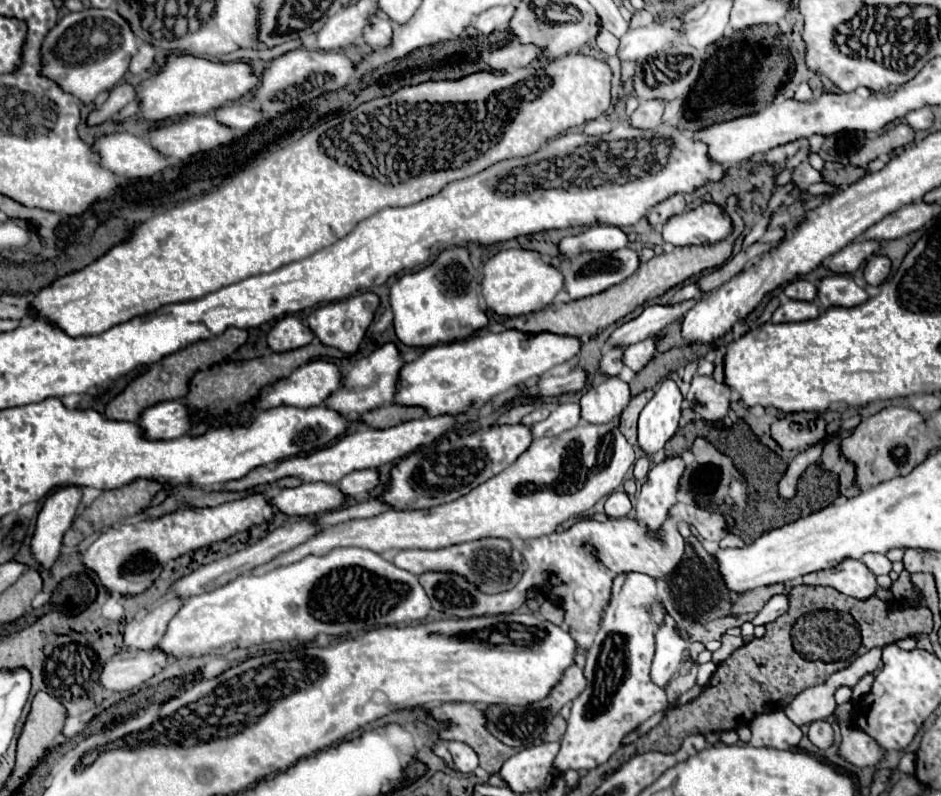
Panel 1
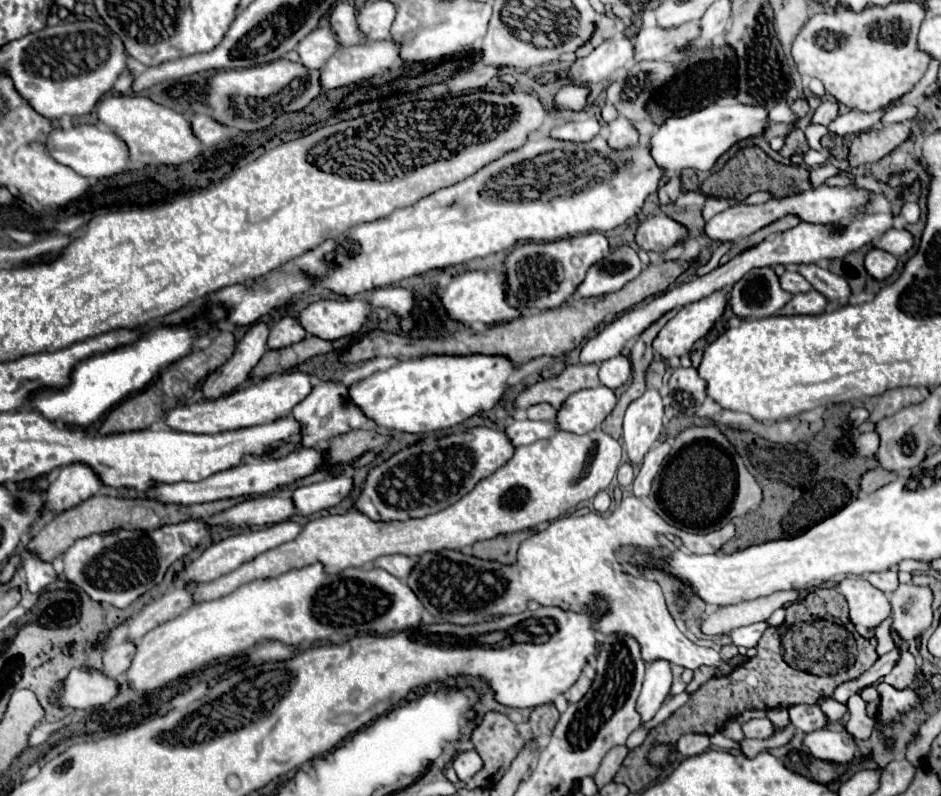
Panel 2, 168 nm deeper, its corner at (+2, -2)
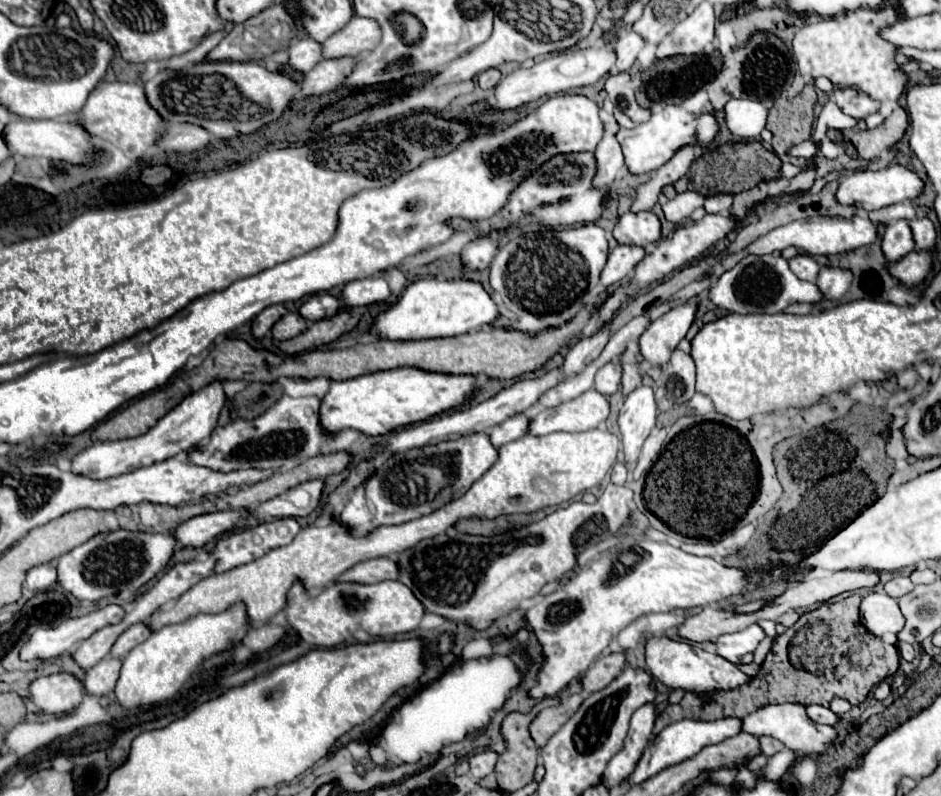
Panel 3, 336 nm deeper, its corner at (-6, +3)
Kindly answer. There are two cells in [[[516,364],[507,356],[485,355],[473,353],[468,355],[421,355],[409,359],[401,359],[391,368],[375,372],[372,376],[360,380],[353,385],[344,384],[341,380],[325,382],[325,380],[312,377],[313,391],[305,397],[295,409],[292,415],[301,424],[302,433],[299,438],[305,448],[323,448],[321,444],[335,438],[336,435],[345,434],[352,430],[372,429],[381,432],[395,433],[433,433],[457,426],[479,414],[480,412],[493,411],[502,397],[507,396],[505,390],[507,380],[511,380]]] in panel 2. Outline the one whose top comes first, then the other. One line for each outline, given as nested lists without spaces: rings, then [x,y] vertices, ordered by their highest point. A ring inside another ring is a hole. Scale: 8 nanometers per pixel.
[[[421,355],[401,359],[391,368],[351,385],[349,401],[357,404],[381,432],[433,433],[457,426],[479,414],[493,411],[502,397],[516,364],[507,356]]]
[[[313,376],[311,382],[313,391],[292,410],[292,415],[302,427],[299,440],[303,447],[323,448],[324,444],[321,444],[323,440],[326,440],[325,443],[327,443],[336,435],[345,434],[352,430],[377,430],[376,424],[363,413],[362,409],[349,401],[351,385],[344,384],[341,380],[325,382],[317,376]]]

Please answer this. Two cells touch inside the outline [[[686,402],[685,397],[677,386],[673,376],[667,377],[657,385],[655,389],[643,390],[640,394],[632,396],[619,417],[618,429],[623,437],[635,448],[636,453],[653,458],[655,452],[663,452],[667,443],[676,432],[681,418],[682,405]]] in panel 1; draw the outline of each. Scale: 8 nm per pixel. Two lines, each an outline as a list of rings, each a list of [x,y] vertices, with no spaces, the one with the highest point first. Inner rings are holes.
[[[673,376],[667,377],[657,385],[653,398],[645,404],[637,420],[637,444],[640,447],[641,454],[653,458],[655,452],[659,452],[659,454],[663,452],[665,443],[678,432],[678,423],[682,415],[681,407],[685,402],[686,399],[681,395],[681,391]]]
[[[655,389],[643,390],[640,394],[632,396],[631,400],[627,404],[627,407],[623,409],[619,417],[618,429],[623,437],[635,448],[636,453],[641,454],[640,447],[637,444],[637,420],[640,411],[645,407],[645,404],[653,398]]]

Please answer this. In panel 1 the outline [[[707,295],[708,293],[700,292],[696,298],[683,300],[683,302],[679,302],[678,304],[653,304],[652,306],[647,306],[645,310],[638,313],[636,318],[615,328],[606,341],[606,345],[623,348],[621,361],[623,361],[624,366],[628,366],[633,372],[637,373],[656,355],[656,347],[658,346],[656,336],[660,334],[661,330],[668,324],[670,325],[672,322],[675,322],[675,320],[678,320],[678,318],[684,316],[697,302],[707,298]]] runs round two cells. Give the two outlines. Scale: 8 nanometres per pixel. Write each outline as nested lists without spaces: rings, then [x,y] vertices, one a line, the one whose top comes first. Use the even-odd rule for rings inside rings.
[[[700,292],[696,298],[683,300],[678,304],[653,304],[647,306],[645,310],[638,313],[636,318],[615,328],[606,341],[606,345],[625,349],[630,344],[657,336],[665,326],[684,316],[697,302],[707,298],[707,295],[708,293]]]
[[[654,336],[641,342],[630,344],[623,350],[621,361],[623,361],[624,366],[628,366],[633,372],[637,373],[656,355],[657,343],[658,340]]]

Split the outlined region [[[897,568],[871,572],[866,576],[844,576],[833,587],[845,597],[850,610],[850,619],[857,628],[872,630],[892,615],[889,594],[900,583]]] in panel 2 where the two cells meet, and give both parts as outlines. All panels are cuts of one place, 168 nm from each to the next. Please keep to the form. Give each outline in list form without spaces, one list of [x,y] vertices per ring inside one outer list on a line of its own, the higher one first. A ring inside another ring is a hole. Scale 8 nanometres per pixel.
[[[897,568],[887,569],[882,572],[871,572],[866,574],[866,579],[874,588],[879,588],[883,593],[890,594],[897,589],[900,583],[897,578]]]
[[[844,576],[833,587],[845,597],[851,622],[857,628],[872,630],[892,615],[889,594],[874,588],[865,576]]]

